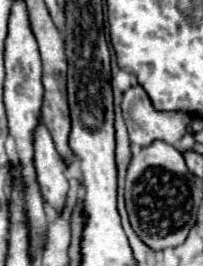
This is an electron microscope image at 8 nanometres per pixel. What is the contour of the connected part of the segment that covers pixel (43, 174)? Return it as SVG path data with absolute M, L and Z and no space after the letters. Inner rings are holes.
M39 123L33 131L33 149L33 163L37 171L37 183L41 185L41 193L55 211L61 211L69 185L63 175L63 163L55 149L51 133L43 123Z

